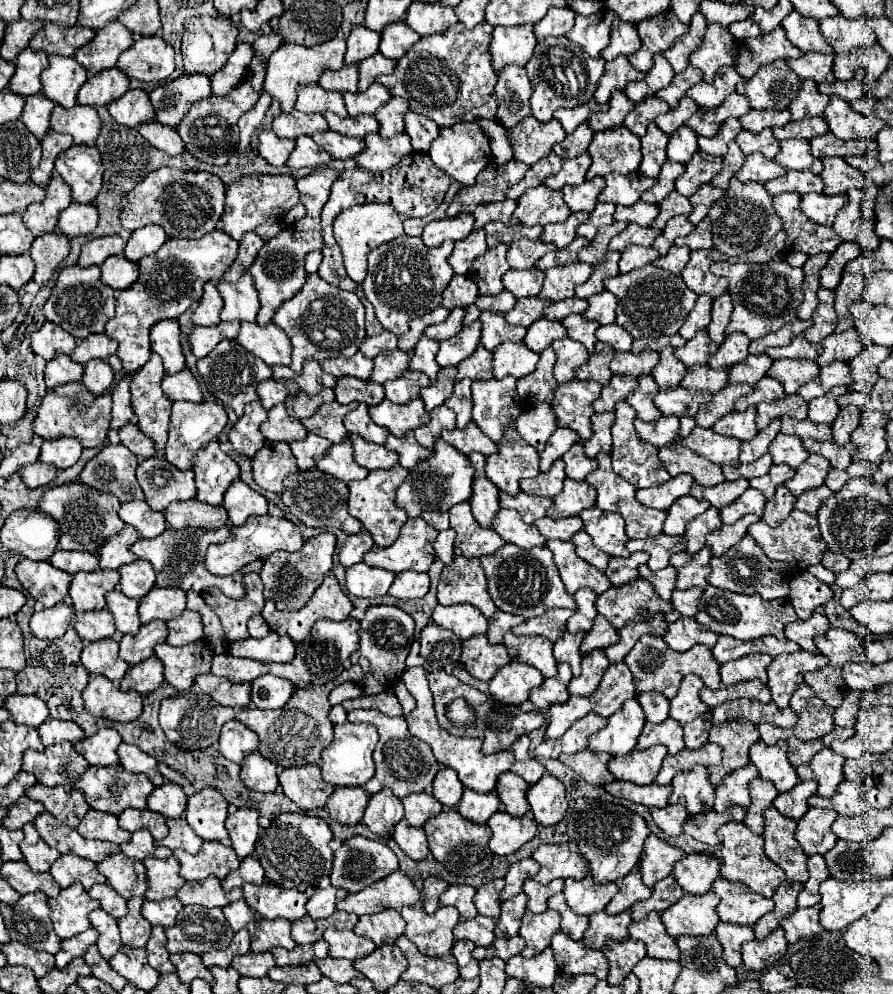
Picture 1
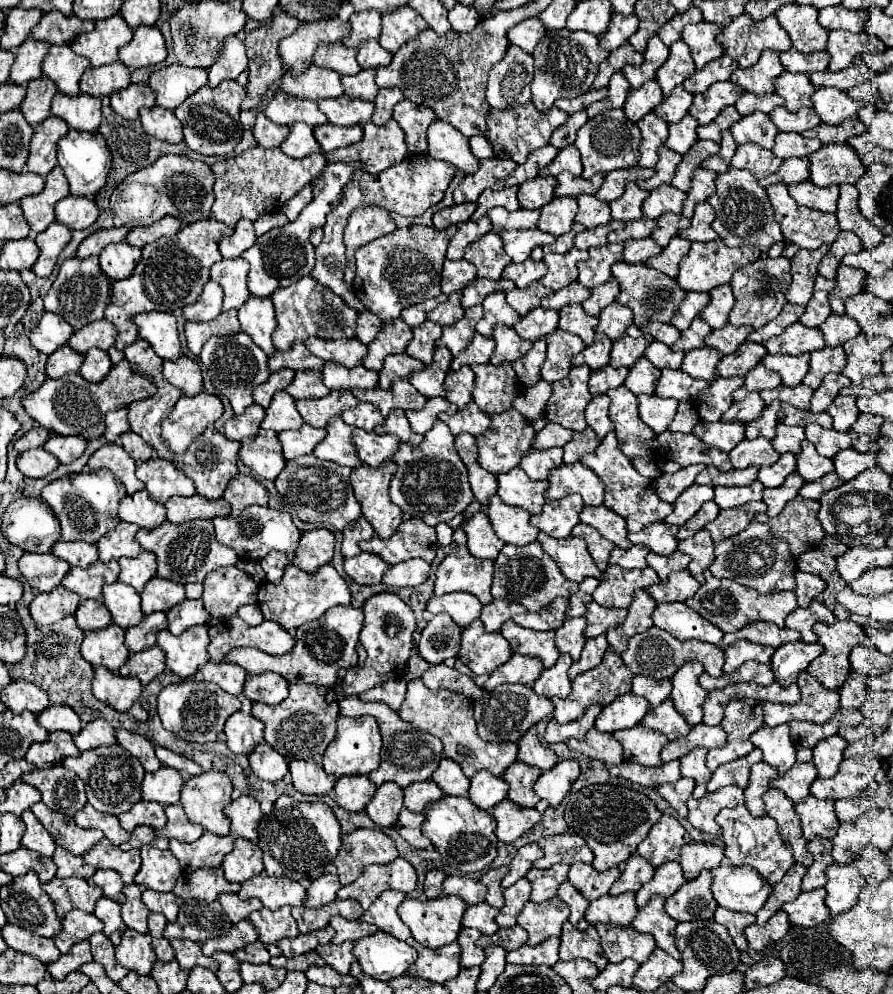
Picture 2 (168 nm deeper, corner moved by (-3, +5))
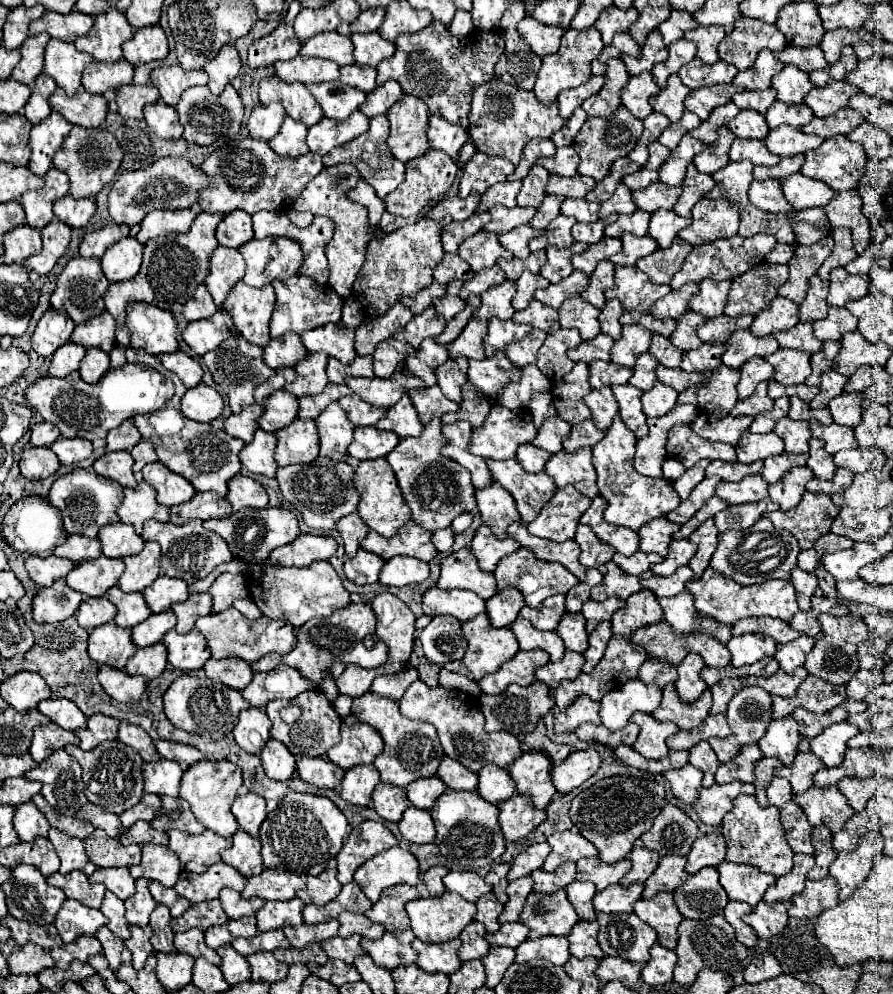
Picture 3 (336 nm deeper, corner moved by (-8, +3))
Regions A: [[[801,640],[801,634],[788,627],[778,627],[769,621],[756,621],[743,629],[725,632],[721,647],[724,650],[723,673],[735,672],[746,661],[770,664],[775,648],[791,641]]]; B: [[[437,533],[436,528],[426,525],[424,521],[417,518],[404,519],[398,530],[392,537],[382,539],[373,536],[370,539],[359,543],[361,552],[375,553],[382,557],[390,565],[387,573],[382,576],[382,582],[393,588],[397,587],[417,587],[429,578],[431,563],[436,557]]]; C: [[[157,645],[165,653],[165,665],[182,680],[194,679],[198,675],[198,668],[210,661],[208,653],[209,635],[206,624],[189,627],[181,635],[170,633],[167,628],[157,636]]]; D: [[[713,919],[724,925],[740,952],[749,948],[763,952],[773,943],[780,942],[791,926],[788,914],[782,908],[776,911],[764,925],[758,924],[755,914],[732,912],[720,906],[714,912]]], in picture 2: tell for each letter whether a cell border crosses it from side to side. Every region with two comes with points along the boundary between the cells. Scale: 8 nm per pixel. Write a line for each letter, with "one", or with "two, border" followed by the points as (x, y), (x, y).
A: two, border (774, 648), (752, 640), (737, 639), (724, 650)
B: two, border (429, 564), (422, 558), (412, 557), (390, 565)
C: one
D: two, border (757, 922), (749, 924), (743, 930), (749, 947)

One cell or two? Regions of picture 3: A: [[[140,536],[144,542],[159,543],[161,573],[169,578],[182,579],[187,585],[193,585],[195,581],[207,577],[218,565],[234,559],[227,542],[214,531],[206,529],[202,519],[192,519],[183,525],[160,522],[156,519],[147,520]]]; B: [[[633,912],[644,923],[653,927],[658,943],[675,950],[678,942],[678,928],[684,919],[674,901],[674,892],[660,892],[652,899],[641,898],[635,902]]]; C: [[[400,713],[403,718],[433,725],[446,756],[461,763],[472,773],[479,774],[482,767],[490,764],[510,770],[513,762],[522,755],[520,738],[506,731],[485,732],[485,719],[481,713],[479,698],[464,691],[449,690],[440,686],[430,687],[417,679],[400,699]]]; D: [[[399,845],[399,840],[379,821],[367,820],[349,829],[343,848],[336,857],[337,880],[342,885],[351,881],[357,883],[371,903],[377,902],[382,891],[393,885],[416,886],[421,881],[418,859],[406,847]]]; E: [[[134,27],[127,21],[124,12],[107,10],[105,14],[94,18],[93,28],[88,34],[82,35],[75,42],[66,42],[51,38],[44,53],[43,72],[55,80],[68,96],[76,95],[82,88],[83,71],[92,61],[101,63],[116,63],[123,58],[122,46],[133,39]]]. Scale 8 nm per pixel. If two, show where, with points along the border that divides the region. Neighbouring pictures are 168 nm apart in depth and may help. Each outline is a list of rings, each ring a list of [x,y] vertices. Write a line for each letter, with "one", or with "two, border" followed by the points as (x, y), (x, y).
A: one
B: one
C: one
D: two, border (398, 846), (390, 847), (365, 860), (354, 871), (354, 880)
E: two, border (74, 42), (74, 45), (79, 50), (87, 53), (94, 60)

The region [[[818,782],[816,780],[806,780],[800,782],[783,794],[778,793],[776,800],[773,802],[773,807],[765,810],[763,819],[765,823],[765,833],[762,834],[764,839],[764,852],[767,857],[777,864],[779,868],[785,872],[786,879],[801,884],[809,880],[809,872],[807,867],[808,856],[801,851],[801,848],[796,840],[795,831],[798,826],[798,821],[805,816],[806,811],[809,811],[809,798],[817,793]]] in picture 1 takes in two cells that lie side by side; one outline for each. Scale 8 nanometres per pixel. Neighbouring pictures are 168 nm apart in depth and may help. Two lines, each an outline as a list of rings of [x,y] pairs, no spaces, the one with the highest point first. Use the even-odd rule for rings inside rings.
[[[816,780],[799,781],[789,792],[778,793],[773,807],[777,808],[785,818],[800,821],[806,811],[809,811],[809,798],[817,793],[817,789],[818,782]]]
[[[771,807],[763,814],[765,823],[764,852],[767,857],[785,872],[786,879],[801,884],[809,880],[808,856],[801,851],[795,831],[798,821],[785,818]]]

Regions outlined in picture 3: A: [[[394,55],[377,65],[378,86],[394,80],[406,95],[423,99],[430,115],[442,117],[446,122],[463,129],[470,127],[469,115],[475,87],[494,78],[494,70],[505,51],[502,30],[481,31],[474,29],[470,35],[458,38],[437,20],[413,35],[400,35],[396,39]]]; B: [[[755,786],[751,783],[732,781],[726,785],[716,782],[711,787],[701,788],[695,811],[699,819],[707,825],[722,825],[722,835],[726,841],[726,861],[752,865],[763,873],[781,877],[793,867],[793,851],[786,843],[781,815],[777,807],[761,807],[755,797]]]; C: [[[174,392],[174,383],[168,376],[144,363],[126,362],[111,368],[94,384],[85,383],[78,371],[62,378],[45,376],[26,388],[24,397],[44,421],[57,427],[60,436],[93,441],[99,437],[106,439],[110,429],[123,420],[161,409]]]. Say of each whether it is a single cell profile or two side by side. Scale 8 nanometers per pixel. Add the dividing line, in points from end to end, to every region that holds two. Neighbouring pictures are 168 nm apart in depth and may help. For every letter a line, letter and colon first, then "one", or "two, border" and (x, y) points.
A: one
B: two, border (753, 794), (739, 795), (722, 817), (722, 824)
C: one

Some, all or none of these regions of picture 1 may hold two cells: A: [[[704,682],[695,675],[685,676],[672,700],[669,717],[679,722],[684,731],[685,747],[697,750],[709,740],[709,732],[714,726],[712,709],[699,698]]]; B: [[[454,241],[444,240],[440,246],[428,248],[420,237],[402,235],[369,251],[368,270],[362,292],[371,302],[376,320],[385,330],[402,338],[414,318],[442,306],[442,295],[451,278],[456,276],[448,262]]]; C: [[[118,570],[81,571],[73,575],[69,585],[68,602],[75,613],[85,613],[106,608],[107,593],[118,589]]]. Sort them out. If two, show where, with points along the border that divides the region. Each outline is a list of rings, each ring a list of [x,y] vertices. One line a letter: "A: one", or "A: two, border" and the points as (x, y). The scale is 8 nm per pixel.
A: one
B: one
C: one

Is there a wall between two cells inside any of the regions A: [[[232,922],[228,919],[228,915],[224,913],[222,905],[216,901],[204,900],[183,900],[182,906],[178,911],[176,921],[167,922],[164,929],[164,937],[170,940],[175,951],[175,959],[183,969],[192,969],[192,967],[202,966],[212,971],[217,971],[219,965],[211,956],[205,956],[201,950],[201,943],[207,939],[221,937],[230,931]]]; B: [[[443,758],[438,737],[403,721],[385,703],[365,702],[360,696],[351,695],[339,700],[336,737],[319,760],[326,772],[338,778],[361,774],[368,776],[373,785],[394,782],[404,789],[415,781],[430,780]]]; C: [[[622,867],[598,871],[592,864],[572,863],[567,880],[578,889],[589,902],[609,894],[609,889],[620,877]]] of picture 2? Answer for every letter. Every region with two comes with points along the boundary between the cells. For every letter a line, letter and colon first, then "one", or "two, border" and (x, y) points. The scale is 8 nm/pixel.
A: two, border (170, 940), (172, 938), (186, 938), (200, 944)
B: two, border (339, 716), (357, 717), (369, 714), (375, 719), (382, 746), (378, 766), (367, 775)
C: one

